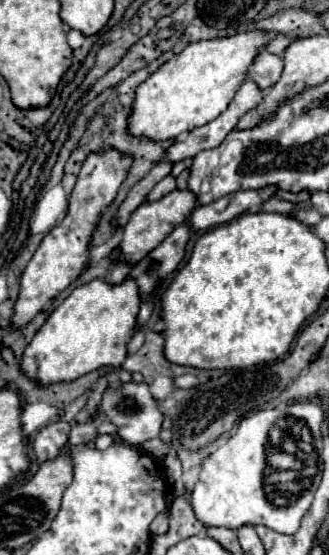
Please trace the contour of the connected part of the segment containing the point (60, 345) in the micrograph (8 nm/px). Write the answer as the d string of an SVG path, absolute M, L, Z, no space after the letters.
M133 277L113 285L105 279L93 279L79 285L71 295L47 317L33 341L23 353L23 373L39 385L59 381L75 381L99 367L119 367L127 357L127 343L135 335L135 321L139 315L141 291Z

